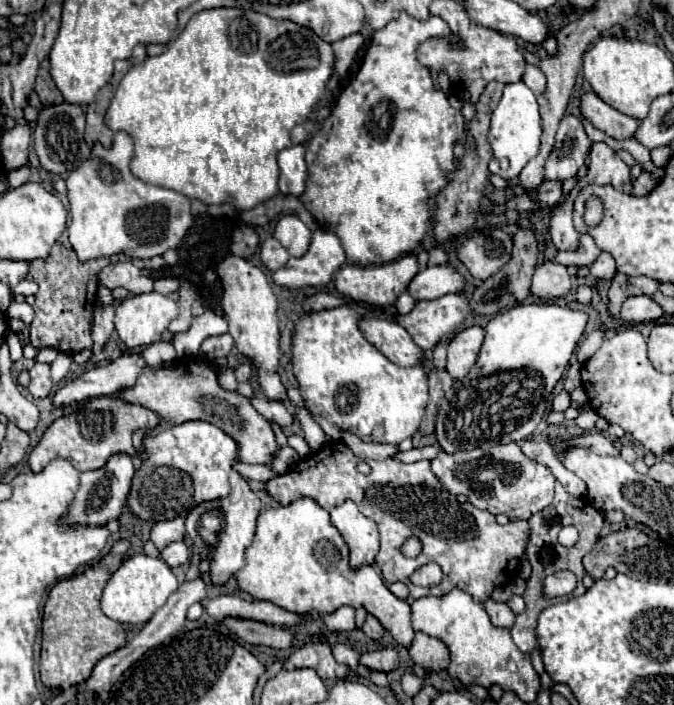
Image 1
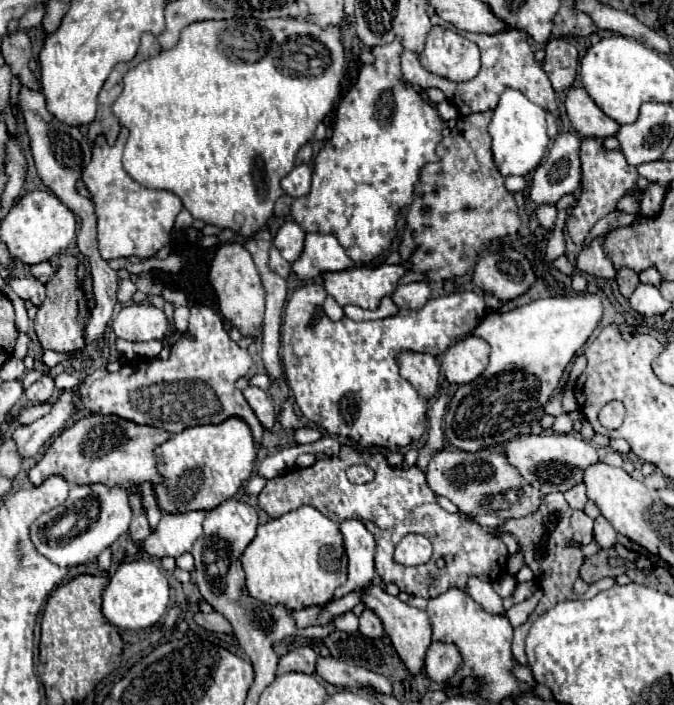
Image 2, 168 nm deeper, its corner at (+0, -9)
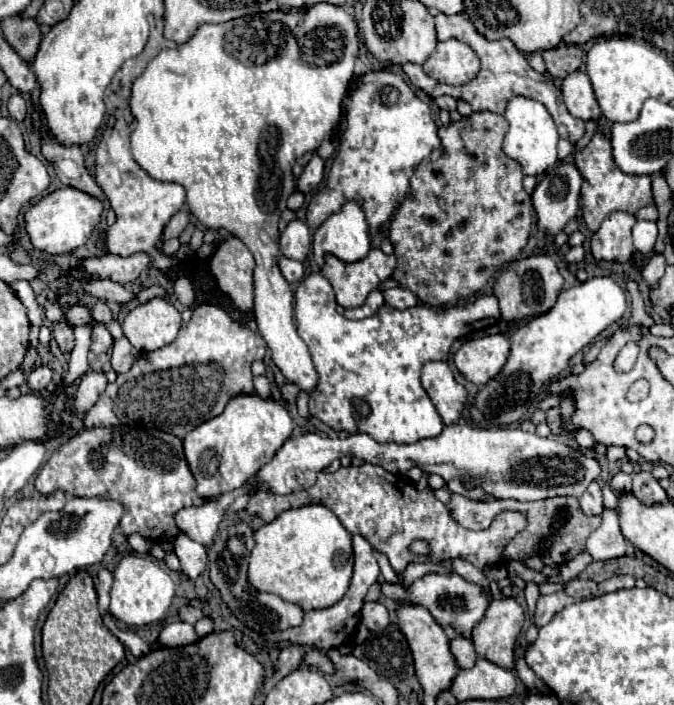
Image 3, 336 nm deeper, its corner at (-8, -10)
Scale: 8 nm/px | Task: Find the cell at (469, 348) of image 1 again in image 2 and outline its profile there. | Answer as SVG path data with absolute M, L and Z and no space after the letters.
M467 336L443 354L441 368L451 384L467 384L485 370L487 362L489 344L479 336Z

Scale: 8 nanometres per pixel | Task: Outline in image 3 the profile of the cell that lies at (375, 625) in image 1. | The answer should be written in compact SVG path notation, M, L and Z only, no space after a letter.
M365 603L361 609L361 623L369 631L383 631L389 625L389 613L383 603Z

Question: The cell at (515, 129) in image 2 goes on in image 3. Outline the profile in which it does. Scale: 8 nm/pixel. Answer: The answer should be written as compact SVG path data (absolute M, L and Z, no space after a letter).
M515 97L507 105L505 119L509 123L509 131L505 137L503 151L511 159L521 163L525 175L541 175L541 173L545 173L545 169L549 169L557 163L559 133L557 133L557 127L543 103L527 99L527 97Z

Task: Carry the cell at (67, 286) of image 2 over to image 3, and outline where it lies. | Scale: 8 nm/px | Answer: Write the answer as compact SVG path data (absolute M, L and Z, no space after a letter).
M63 321L63 323L53 323L53 337L59 343L59 347L63 351L71 351L75 345L75 337L73 337L73 329Z

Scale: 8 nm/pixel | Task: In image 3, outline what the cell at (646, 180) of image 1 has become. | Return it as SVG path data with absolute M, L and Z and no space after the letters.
M611 213L605 217L601 227L593 233L591 253L595 259L603 261L619 261L625 263L637 251L631 239L631 227L635 225L635 217L629 213Z

